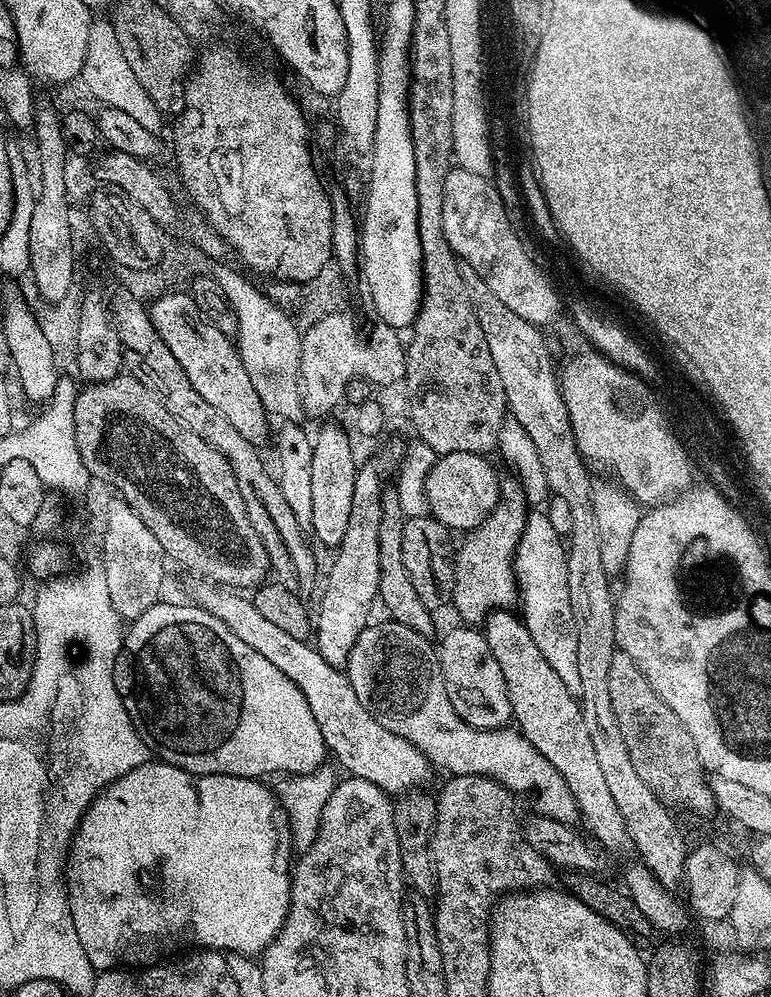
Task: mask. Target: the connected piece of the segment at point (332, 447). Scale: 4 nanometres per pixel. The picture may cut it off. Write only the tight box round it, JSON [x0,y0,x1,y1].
[311,426,358,548]

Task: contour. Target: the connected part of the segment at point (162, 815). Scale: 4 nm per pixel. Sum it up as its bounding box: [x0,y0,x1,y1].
[66,762,294,973]

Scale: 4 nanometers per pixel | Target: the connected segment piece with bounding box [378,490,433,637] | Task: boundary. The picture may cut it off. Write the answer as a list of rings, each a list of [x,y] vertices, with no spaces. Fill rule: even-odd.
[[[396,490],[385,491],[382,498],[382,522],[378,525],[378,586],[379,603],[388,607],[388,612],[395,623],[410,626],[418,634],[431,637],[433,613],[418,598],[418,590],[414,590],[414,582],[410,582],[410,574],[406,574],[406,565],[402,562],[402,530],[405,522],[404,511],[400,505],[400,493]]]

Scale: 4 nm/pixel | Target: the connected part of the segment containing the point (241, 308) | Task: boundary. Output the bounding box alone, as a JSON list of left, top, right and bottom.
[224,283,302,421]

